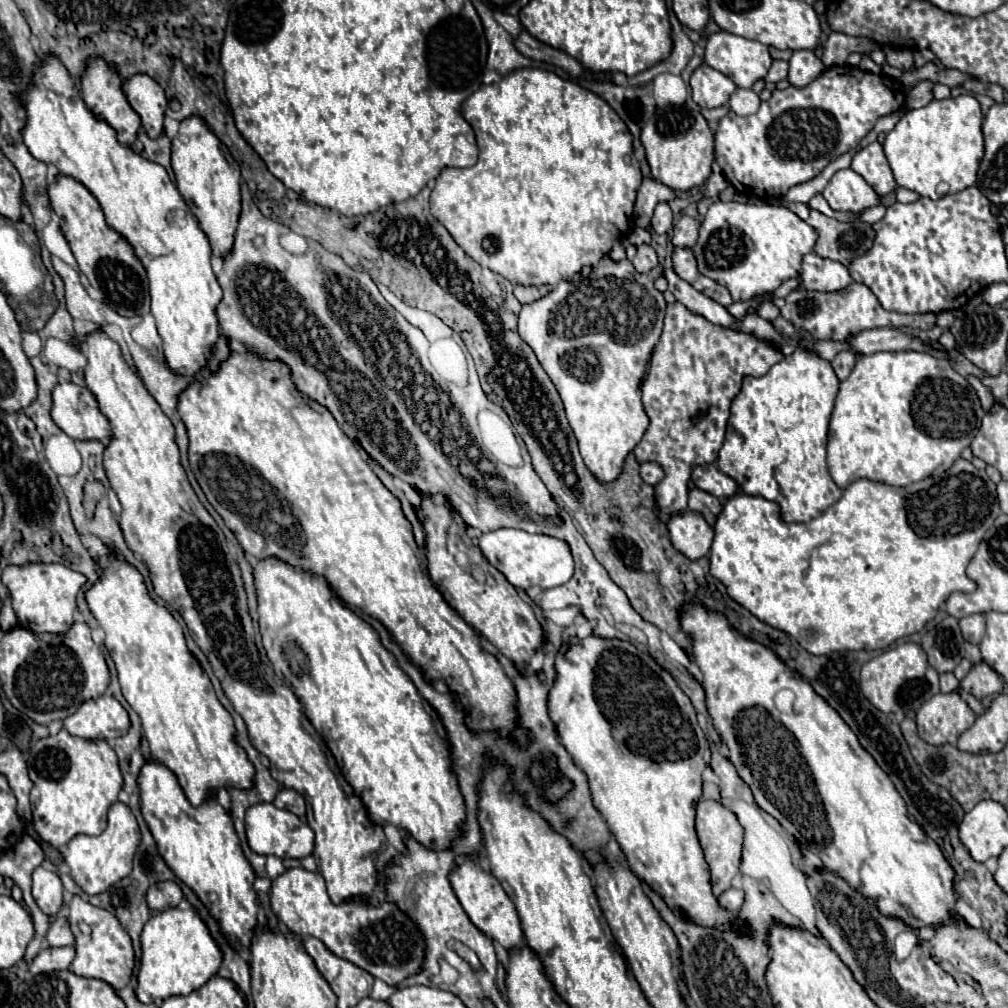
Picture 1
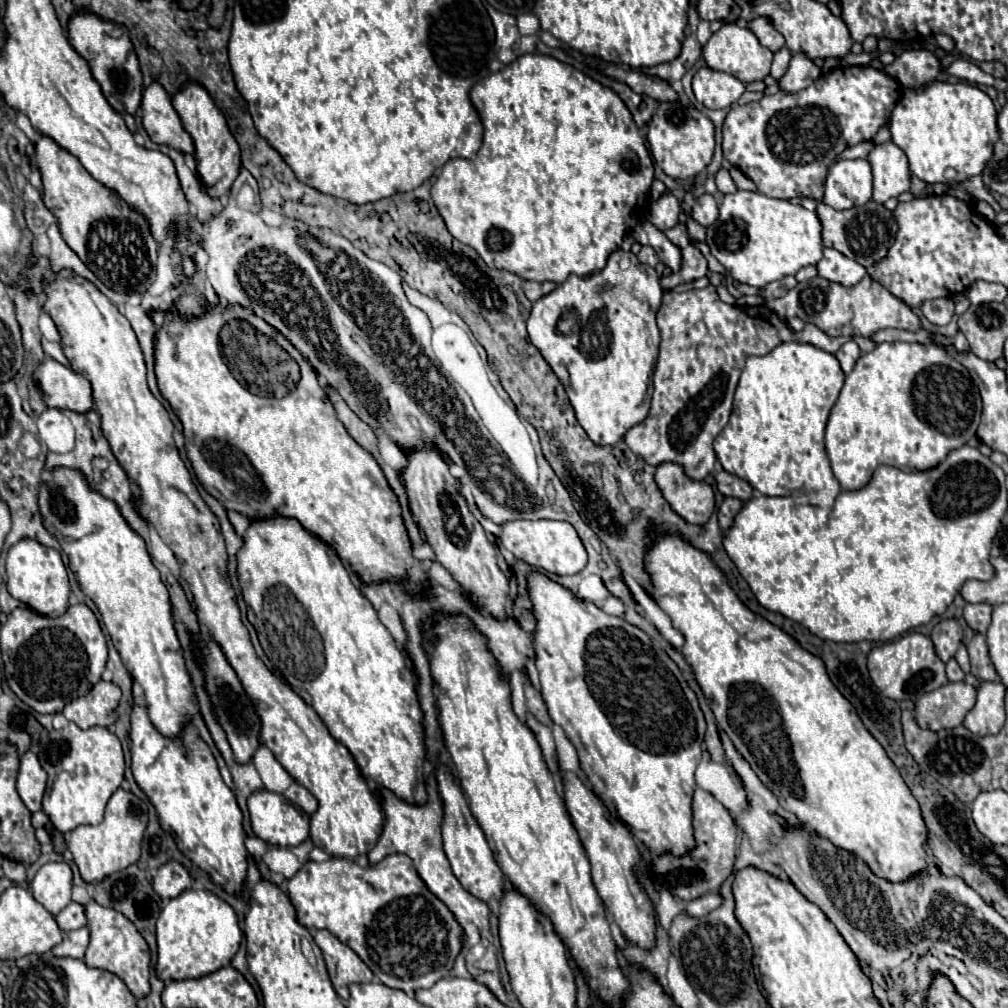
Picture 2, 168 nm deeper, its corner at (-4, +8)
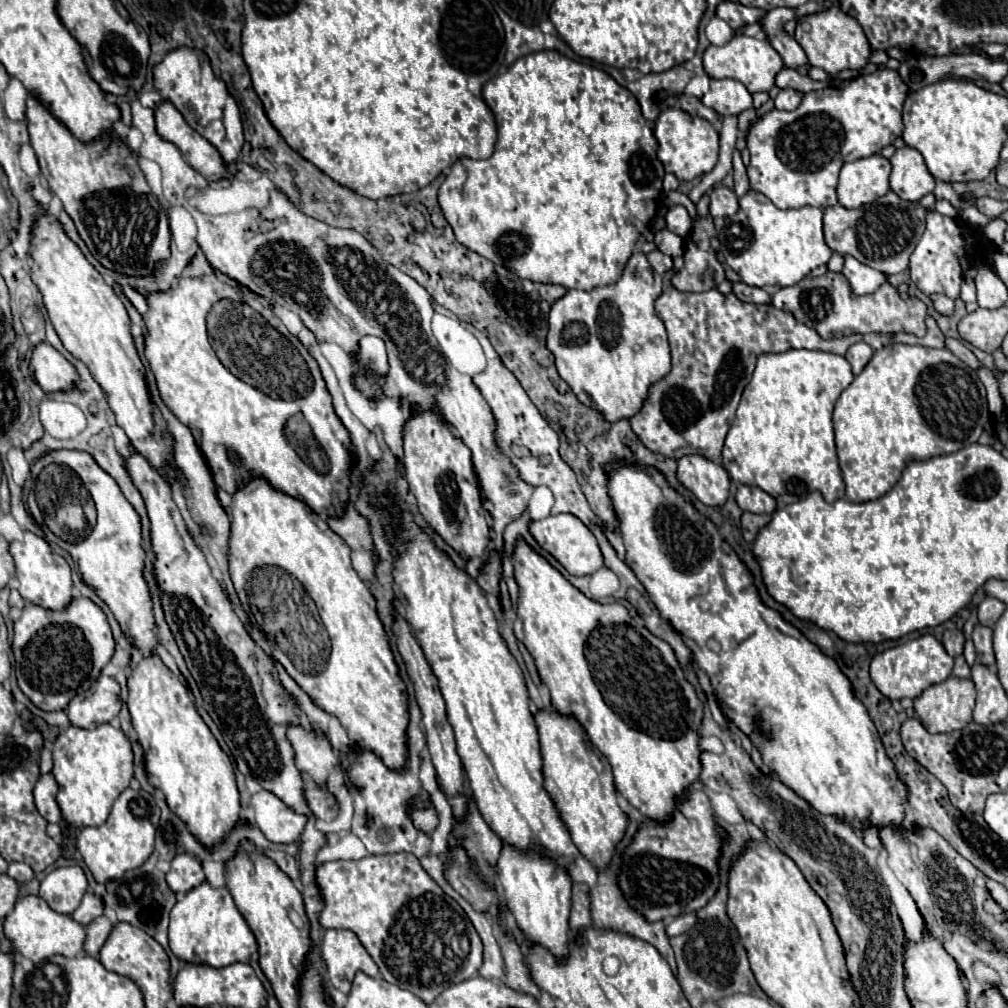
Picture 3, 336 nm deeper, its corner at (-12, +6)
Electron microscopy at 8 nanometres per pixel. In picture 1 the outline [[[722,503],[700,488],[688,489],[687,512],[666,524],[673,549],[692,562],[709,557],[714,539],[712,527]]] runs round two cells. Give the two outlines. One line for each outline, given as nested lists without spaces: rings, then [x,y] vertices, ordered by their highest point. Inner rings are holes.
[[[700,488],[688,489],[688,509],[692,512],[698,512],[711,527],[714,526],[716,516],[722,509],[722,503],[716,496],[708,494]]]
[[[687,509],[683,516],[674,516],[666,524],[673,549],[695,562],[709,557],[714,531],[698,512]]]

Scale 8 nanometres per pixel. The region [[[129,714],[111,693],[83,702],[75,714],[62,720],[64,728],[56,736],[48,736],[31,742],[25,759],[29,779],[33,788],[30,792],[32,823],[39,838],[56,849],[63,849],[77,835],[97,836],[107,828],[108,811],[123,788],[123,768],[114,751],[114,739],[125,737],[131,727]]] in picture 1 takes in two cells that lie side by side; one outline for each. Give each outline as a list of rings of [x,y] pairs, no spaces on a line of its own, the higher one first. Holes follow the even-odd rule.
[[[111,693],[83,702],[75,714],[62,720],[73,736],[85,740],[106,740],[125,737],[131,727],[129,714]]]
[[[65,727],[56,736],[48,736],[31,742],[25,759],[29,779],[33,788],[30,792],[32,823],[39,838],[56,849],[63,849],[77,835],[97,836],[107,828],[108,811],[123,788],[123,768],[113,744],[106,740],[85,740],[73,736]]]

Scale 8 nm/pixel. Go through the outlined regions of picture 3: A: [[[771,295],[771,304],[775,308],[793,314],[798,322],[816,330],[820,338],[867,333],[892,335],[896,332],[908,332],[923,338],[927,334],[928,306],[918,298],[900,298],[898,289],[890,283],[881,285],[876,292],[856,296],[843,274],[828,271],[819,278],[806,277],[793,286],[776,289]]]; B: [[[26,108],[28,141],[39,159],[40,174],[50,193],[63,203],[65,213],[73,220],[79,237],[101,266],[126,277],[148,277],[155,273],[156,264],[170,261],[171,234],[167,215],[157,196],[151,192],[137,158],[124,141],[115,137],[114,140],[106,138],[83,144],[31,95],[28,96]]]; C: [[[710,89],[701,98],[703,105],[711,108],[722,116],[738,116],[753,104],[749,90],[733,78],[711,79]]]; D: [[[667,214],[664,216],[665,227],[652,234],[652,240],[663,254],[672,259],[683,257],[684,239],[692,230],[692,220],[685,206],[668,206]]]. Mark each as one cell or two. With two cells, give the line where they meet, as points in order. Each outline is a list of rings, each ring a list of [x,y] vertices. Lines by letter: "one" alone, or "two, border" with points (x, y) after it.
A: one
B: one
C: one
D: two, border (666, 226), (670, 231), (684, 238)

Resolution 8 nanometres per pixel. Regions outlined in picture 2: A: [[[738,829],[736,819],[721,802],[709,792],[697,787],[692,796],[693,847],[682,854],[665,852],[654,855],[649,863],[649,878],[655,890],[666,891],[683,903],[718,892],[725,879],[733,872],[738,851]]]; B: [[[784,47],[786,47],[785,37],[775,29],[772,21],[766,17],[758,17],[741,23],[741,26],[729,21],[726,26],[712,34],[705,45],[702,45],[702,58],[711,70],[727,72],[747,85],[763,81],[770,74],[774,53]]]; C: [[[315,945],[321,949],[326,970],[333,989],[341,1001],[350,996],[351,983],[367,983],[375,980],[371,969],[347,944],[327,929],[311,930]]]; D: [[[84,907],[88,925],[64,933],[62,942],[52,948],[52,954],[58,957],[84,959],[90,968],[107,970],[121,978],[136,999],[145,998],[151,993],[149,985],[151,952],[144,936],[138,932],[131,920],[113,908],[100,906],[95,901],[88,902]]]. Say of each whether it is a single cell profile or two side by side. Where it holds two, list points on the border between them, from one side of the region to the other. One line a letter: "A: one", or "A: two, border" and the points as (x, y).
A: one
B: two, border (744, 23), (763, 45), (774, 52)
C: one
D: two, border (88, 925), (89, 940), (86, 945), (84, 958)

